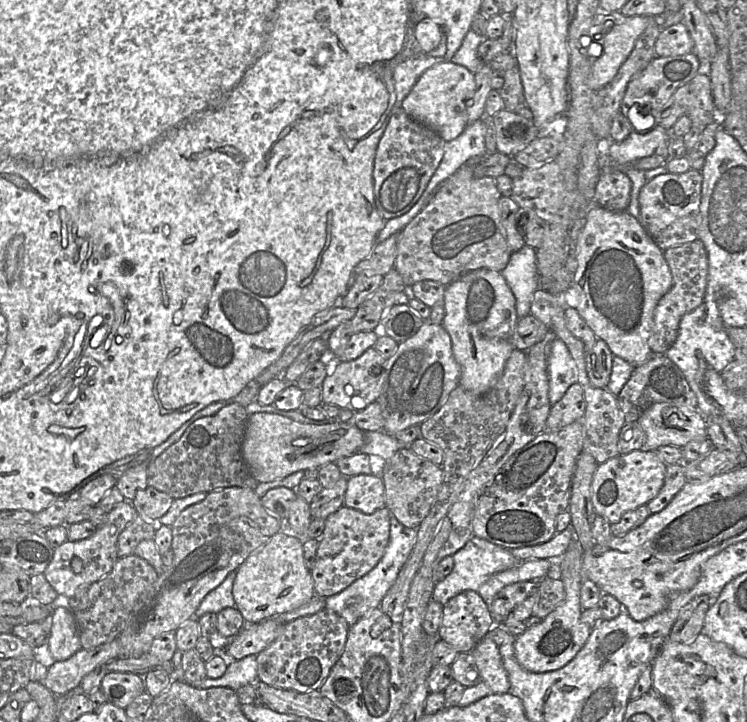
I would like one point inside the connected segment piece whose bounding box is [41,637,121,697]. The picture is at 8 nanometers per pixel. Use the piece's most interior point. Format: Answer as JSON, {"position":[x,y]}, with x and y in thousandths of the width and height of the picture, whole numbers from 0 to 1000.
{"position":[83,938]}

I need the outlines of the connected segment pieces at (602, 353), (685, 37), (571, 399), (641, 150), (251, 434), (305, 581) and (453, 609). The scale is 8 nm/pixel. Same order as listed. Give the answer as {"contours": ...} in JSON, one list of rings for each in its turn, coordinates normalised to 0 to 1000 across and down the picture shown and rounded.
{"contours":[[[[799,470],[794,482],[783,489],[784,514],[790,529],[799,537],[811,537],[819,515],[822,492],[814,478]]],[[[914,30],[886,40],[877,60],[882,79],[916,76],[928,69],[929,57]]],[[[775,530],[764,533],[754,550],[738,562],[730,597],[743,597],[779,582],[784,568],[782,539]]],[[[878,175],[865,184],[850,180],[834,195],[825,197],[818,193],[801,194],[801,206],[805,213],[814,215],[845,249],[846,260],[843,281],[839,294],[857,306],[855,266],[865,255],[863,237],[845,231],[845,227],[861,217],[876,215],[882,199],[897,190],[897,181]]],[[[340,572],[332,578],[324,633],[345,669],[363,668],[399,652],[426,650],[482,623],[487,598],[470,584],[446,582],[438,587],[412,587],[367,572]]],[[[379,733],[319,785],[311,820],[329,863],[345,863],[396,845],[423,824],[416,791],[407,778],[406,747],[412,745]]],[[[625,817],[593,838],[586,881],[614,904],[631,903],[660,867],[649,832],[640,820]]]]}

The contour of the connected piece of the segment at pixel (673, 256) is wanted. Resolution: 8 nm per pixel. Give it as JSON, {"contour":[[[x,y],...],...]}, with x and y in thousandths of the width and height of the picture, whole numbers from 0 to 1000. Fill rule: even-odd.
{"contour":[[[936,331],[888,348],[896,367],[901,393],[885,413],[876,431],[874,458],[867,476],[874,490],[890,490],[906,470],[910,443],[916,436],[936,425],[944,410],[949,361],[941,335]]]}

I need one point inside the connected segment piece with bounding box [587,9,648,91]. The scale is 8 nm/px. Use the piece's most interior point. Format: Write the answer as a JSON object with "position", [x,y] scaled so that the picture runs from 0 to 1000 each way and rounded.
{"position":[827,58]}

